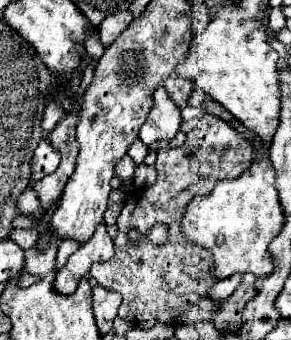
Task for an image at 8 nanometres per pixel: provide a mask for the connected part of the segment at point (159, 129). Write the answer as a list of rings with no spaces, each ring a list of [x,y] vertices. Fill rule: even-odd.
[[[157,89],[153,93],[153,107],[147,115],[145,125],[139,131],[139,139],[151,145],[159,139],[173,139],[181,125],[181,109],[171,101],[167,91]]]

